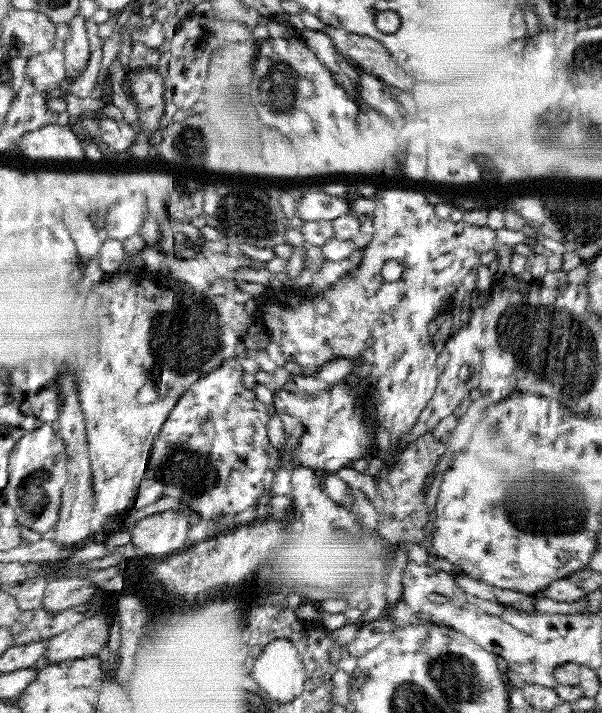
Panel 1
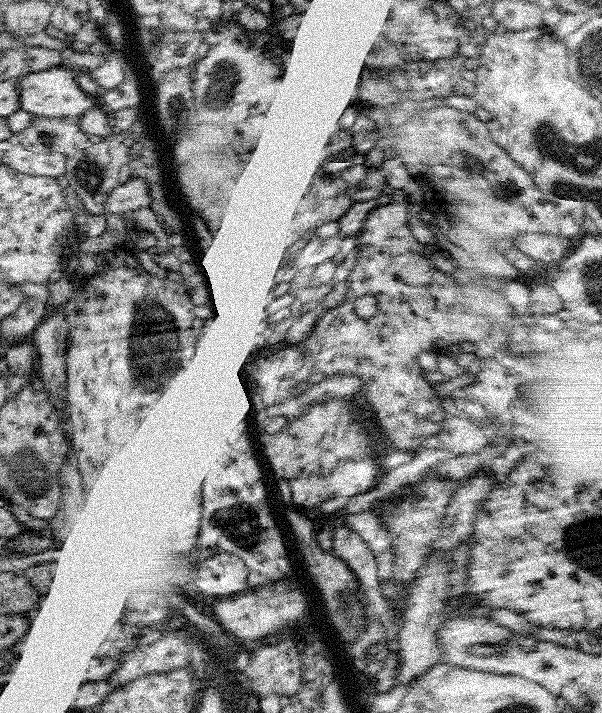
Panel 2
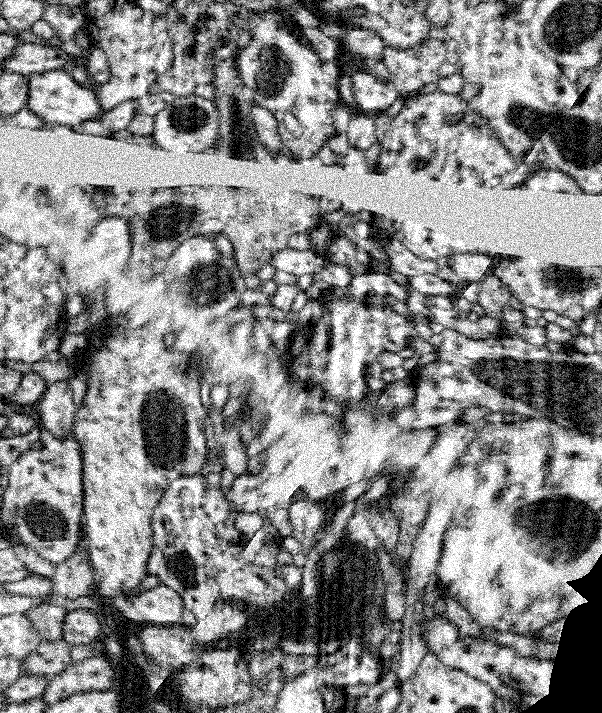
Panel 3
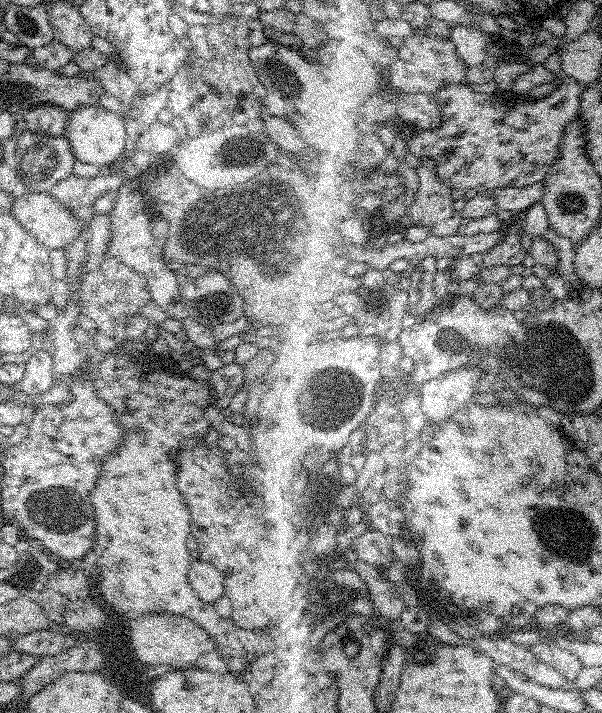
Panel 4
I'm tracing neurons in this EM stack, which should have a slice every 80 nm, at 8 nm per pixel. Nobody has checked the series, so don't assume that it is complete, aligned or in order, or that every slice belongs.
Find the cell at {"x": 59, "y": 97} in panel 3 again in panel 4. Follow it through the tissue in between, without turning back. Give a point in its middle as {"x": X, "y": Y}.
{"x": 97, "y": 136}

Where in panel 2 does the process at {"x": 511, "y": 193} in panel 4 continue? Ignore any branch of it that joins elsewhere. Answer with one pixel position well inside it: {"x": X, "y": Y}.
{"x": 546, "y": 249}

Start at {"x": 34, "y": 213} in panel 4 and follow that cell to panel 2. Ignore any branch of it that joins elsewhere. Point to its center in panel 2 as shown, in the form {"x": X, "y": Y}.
{"x": 30, "y": 158}

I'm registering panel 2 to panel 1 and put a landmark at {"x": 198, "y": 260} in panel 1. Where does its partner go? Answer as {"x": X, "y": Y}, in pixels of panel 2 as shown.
{"x": 171, "y": 275}

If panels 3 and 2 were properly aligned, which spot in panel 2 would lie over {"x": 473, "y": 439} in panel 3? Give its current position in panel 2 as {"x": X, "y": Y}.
{"x": 511, "y": 469}

